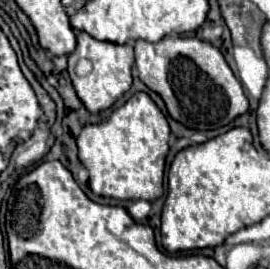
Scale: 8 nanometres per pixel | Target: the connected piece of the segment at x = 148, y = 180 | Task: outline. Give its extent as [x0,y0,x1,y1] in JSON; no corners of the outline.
[78,92,170,200]

